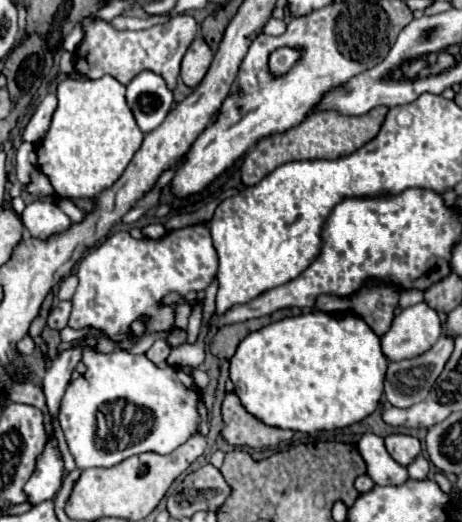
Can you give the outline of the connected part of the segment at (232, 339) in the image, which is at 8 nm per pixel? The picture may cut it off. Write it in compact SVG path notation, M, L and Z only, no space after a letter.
M263 316L263 318L255 318L255 320L249 320L249 322L241 322L241 324L231 324L231 326L223 326L217 330L217 334L213 336L213 342L211 342L211 352L217 356L217 358L225 358L229 360L241 338L245 338L247 334L251 334L253 330L259 330L263 326L271 324L271 316Z

